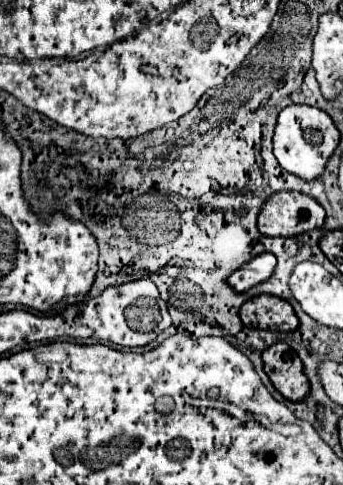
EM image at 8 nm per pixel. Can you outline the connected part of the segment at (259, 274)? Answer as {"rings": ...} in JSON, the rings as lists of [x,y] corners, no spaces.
{"rings":[[[263,252],[259,256],[255,256],[253,260],[249,260],[247,264],[243,264],[239,270],[235,270],[227,282],[231,288],[235,288],[237,292],[245,292],[249,288],[253,288],[255,284],[267,280],[275,270],[275,256],[271,252]]]}

